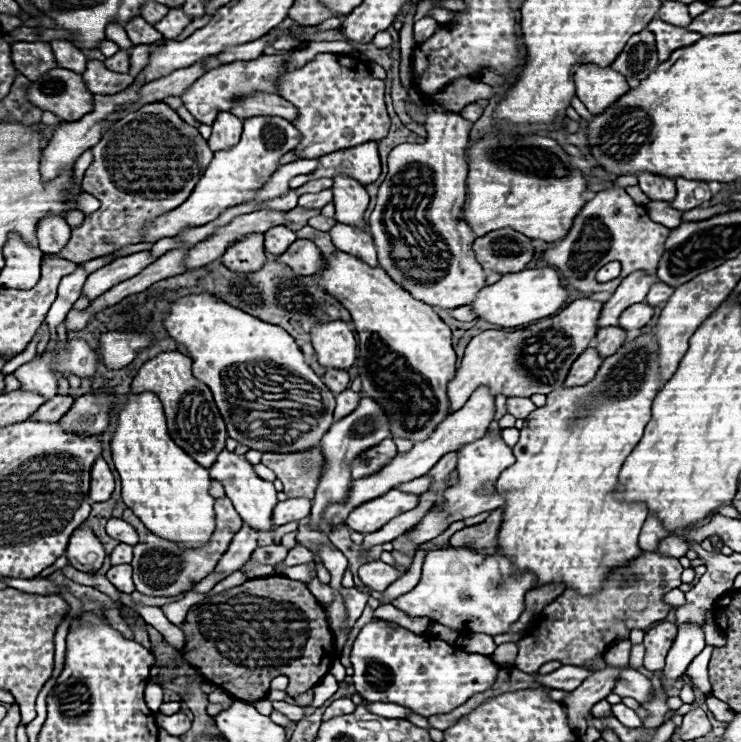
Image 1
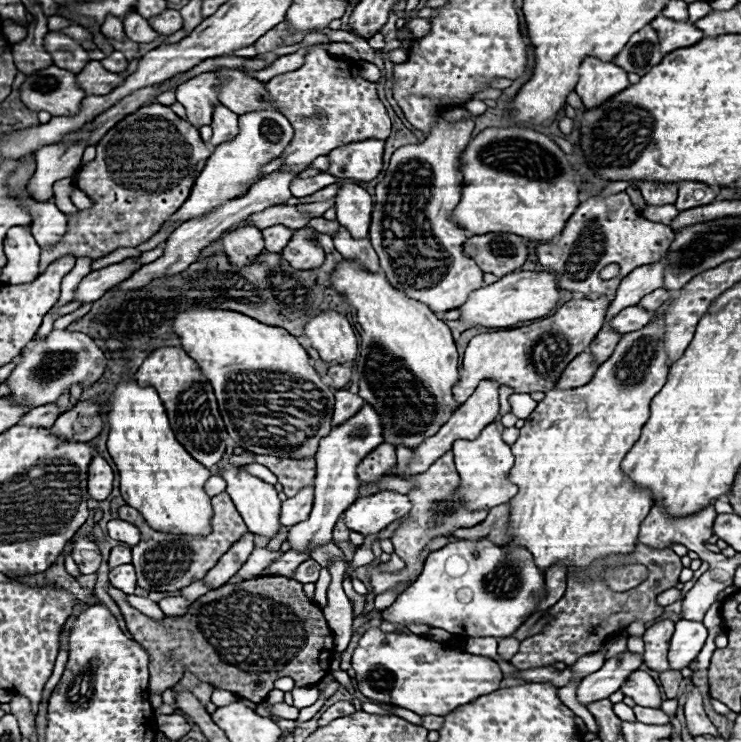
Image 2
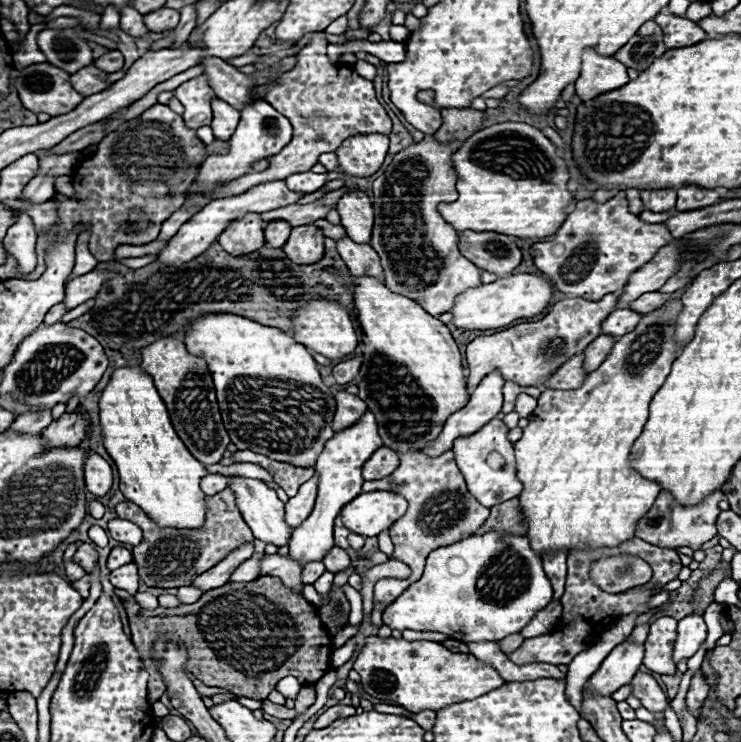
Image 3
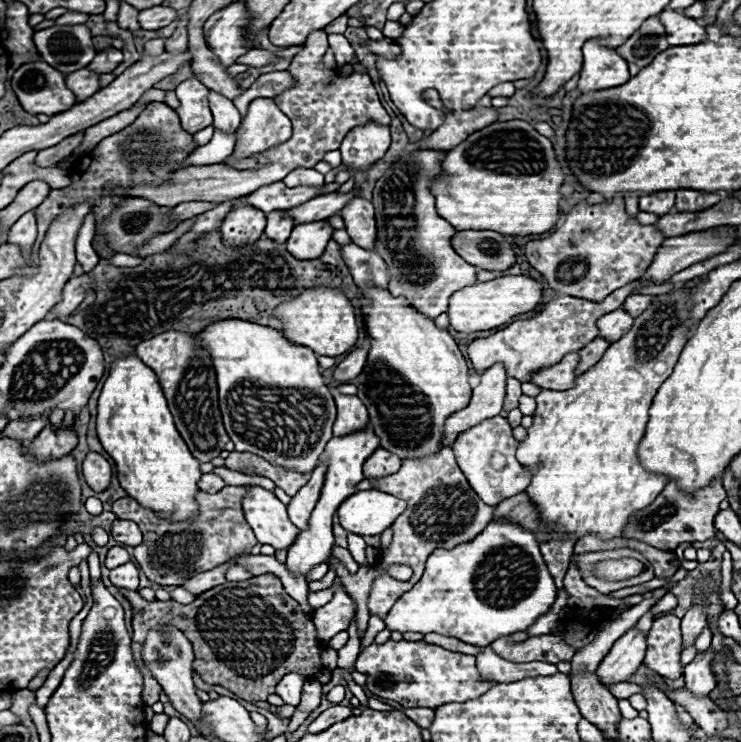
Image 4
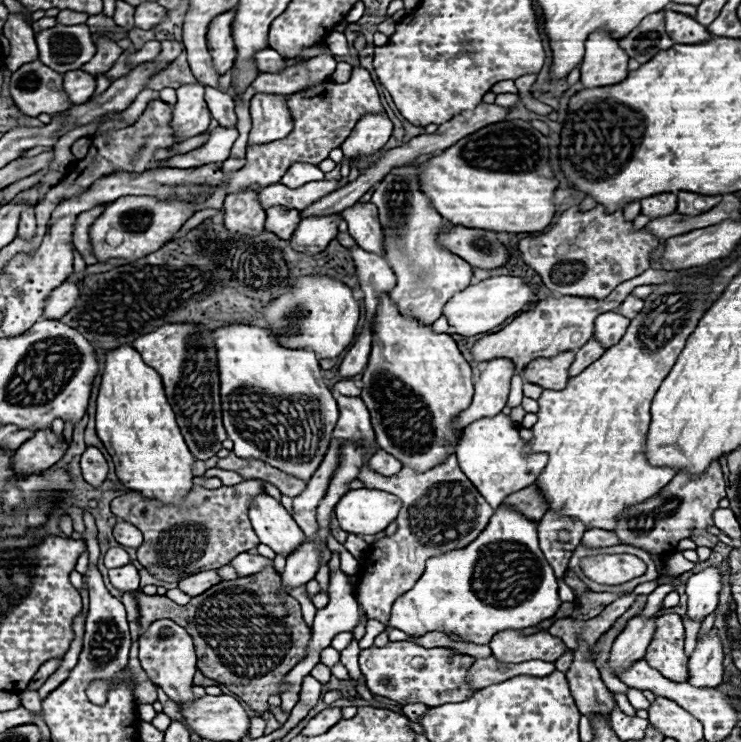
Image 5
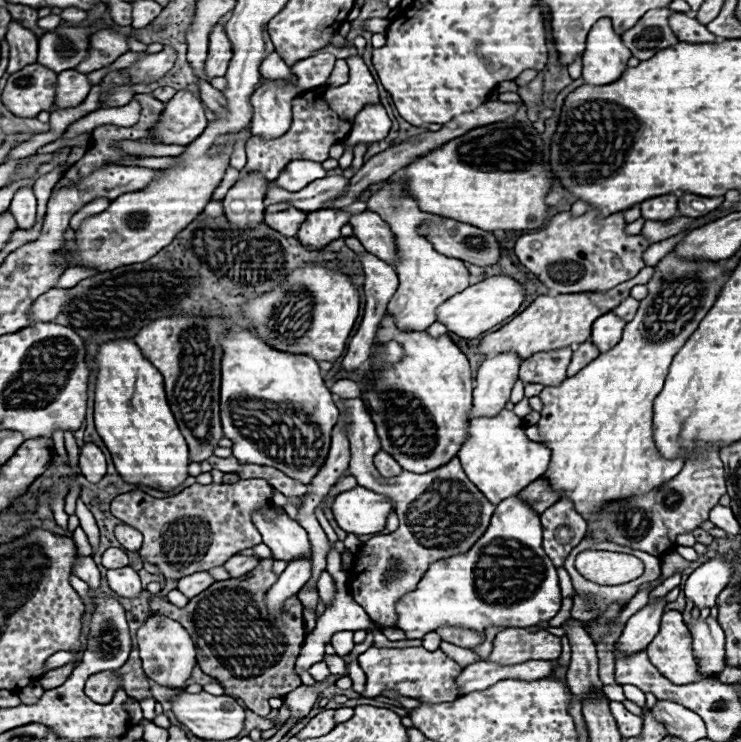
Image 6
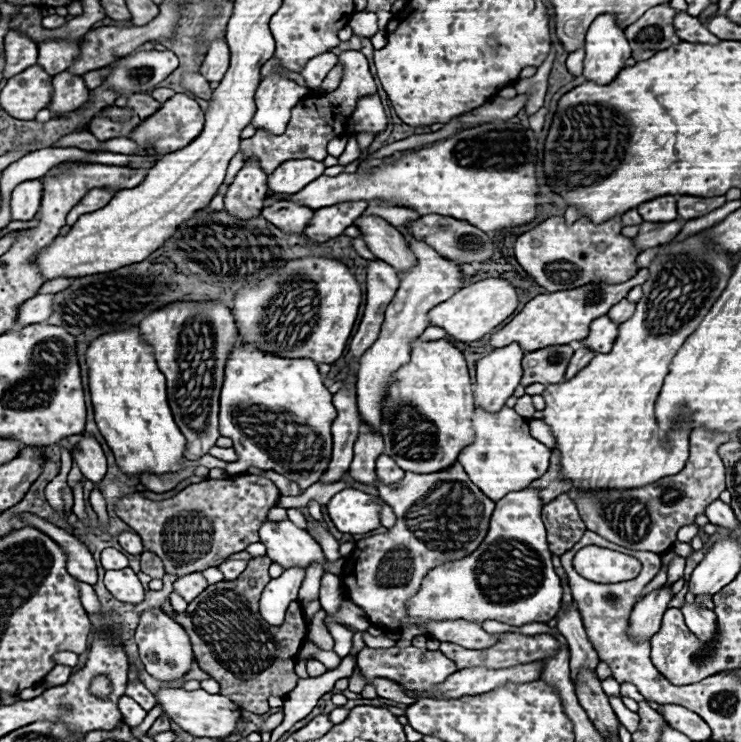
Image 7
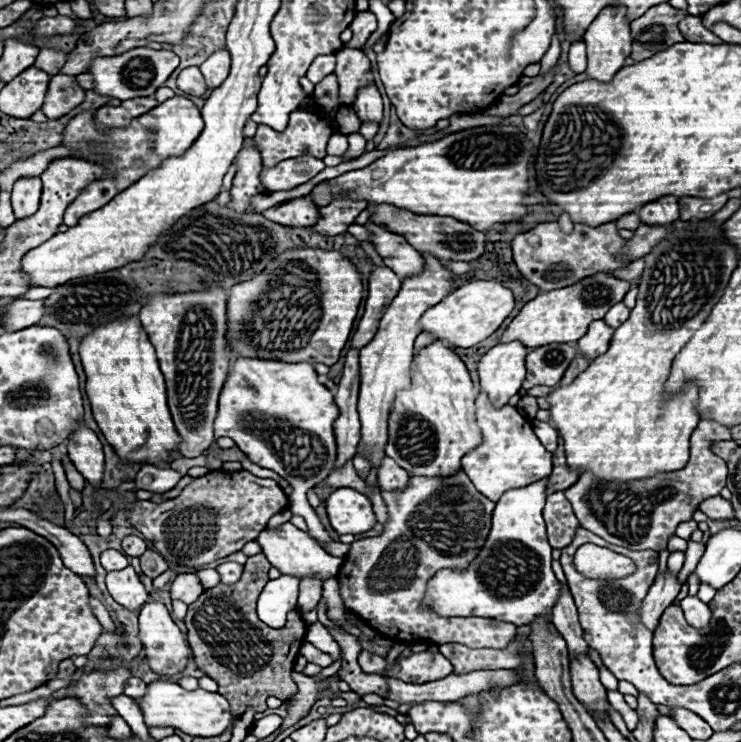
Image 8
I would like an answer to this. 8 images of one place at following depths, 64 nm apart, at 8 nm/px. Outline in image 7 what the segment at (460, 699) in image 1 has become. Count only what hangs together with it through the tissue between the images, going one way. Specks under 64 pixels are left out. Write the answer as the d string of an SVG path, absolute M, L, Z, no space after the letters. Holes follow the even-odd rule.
M408 646L408 648L364 648L358 654L358 666L368 680L366 688L362 690L362 698L376 698L376 688L372 684L376 678L386 678L386 680L402 684L402 688L406 688L410 692L426 694L426 692L432 692L438 684L442 684L450 674L454 674L458 670L456 664L452 660L448 660L440 650L430 652L426 648L414 648L414 646Z

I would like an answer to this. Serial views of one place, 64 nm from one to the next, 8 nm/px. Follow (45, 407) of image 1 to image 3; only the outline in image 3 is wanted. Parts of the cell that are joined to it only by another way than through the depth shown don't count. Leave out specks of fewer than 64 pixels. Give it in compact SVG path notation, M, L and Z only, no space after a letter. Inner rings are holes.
M44 408L44 410L30 412L30 414L20 414L10 428L18 432L26 432L26 434L40 434L46 426L50 426L52 420L54 420L52 410Z

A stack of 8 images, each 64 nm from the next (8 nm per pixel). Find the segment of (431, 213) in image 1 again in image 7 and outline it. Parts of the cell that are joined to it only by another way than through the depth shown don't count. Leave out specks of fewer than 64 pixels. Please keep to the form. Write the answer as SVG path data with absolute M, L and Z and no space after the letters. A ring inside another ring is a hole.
M370 200L364 214L378 214L380 218L384 218L386 222L396 226L400 230L400 234L406 238L408 248L416 256L416 264L410 270L404 270L400 274L400 288L386 308L386 320L382 324L382 332L380 332L378 340L364 352L364 356L360 360L360 370L356 376L356 394L358 394L360 414L362 414L364 422L370 424L378 432L380 430L380 414L382 414L382 398L386 396L386 386L388 386L394 370L398 370L398 366L402 366L410 360L410 340L420 336L430 326L428 312L434 306L438 306L440 302L450 298L454 292L464 288L464 274L462 274L462 268L458 262L440 256L426 242L410 236L406 226L420 218L420 214L414 212L412 208L398 206L398 204L386 202L386 200Z

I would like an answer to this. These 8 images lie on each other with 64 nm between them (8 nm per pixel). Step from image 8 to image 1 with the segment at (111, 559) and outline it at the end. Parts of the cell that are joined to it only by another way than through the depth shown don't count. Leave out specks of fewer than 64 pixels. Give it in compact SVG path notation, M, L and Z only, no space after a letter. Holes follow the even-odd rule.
M118 544L118 546L114 548L114 552L110 554L110 558L112 558L112 566L116 566L118 562L130 562L130 560L132 560L132 546L128 546L128 544Z

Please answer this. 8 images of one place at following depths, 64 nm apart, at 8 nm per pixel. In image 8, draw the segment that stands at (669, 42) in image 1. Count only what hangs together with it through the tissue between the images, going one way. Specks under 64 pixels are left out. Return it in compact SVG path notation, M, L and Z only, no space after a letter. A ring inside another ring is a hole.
M684 16L678 22L678 28L680 28L684 40L698 42L698 44L702 44L702 42L704 44L722 44L722 40L702 24L700 16Z

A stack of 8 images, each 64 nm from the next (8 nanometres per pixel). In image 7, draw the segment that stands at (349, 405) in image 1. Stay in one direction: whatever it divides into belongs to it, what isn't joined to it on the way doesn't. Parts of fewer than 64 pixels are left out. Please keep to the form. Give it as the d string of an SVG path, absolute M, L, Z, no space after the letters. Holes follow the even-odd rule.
M362 422L358 428L358 440L354 442L354 460L350 464L350 476L360 484L378 488L380 498L396 514L396 526L390 528L388 534L370 536L370 538L356 542L356 548L350 554L350 558L346 558L346 566L342 570L342 586L344 586L346 598L350 598L356 606L360 606L374 626L382 628L384 632L398 632L398 630L402 632L404 624L408 620L406 606L404 606L406 600L418 592L422 578L434 566L438 566L442 562L464 558L466 554L470 554L478 548L478 544L482 542L482 538L488 532L494 502L490 502L490 498L486 498L470 482L470 478L466 476L466 472L462 470L462 466L458 462L452 464L450 468L434 472L434 474L406 474L398 484L392 484L392 486L382 484L382 480L376 474L376 458L383 452L383 438L376 433L374 428L370 428L366 422Z

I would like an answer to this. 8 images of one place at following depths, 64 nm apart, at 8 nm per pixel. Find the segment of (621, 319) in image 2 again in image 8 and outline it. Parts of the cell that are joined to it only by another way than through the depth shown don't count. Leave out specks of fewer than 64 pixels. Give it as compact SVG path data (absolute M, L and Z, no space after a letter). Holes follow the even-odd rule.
M594 320L590 324L588 334L578 340L580 352L586 354L590 360L604 354L608 350L608 346L610 346L612 334L614 334L614 328L610 328L604 320Z

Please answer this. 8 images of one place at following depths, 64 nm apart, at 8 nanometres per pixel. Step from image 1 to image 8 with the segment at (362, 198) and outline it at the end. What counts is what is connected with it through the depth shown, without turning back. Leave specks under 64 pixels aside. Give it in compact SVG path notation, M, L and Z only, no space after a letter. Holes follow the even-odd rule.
M366 222L364 224L370 232L368 242L374 244L376 252L382 256L384 264L390 266L400 278L406 278L410 274L418 274L424 268L424 258L418 250L414 250L404 236L392 234L386 226Z

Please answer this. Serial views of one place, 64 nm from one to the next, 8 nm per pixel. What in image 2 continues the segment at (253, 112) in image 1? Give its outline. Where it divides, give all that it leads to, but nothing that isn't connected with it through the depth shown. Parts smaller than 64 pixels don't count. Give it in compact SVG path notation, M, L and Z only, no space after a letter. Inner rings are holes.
M218 68L216 72L224 78L220 88L220 102L234 114L242 116L254 110L278 110L270 102L270 94L262 82L252 80L232 68Z

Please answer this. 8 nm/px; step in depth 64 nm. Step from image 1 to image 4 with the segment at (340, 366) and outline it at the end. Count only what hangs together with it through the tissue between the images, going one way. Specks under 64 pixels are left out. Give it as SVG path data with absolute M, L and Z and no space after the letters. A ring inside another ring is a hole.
M326 288L304 290L298 298L292 298L290 302L278 306L274 312L276 318L282 318L284 322L282 332L286 334L286 338L294 344L312 348L318 356L336 358L340 354L346 354L356 344L358 328L354 318L354 306L338 290L326 290Z

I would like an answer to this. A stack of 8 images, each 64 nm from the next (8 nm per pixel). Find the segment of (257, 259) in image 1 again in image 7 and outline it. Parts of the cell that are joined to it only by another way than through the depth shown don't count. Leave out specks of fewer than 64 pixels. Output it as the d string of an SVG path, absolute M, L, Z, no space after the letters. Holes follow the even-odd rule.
M246 160L244 168L236 174L224 196L224 208L228 214L234 214L234 218L258 218L268 192L268 176L260 170L256 162Z

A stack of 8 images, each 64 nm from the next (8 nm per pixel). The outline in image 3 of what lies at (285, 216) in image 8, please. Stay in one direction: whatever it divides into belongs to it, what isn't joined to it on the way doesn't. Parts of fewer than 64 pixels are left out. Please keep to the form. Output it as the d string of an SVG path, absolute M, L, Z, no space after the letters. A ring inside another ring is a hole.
M270 222L264 228L264 236L266 236L266 246L272 248L282 248L290 236L292 226L288 222Z

